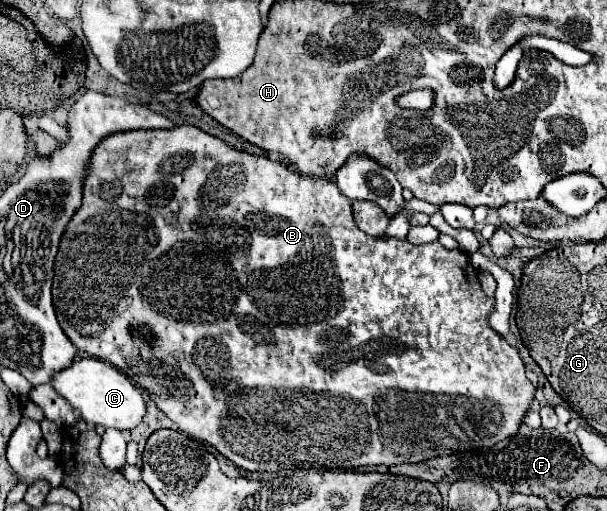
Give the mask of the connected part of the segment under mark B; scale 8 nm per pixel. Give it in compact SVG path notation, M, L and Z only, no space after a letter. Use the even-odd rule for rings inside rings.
M179 125L167 131L119 131L119 133L111 133L105 139L101 139L97 143L97 147L93 149L91 157L89 157L89 167L87 167L87 175L83 179L83 203L81 207L75 211L75 215L71 217L71 221L67 223L67 229L59 241L59 251L55 257L55 277L53 277L53 305L57 311L57 319L61 323L61 329L65 331L65 335L71 339L73 345L77 345L81 351L85 351L87 355L95 355L99 359L105 359L109 363L113 363L115 367L121 367L133 381L137 381L147 393L149 397L157 403L157 407L173 421L177 423L177 427L201 441L211 443L213 447L219 449L221 455L225 455L229 461L233 461L235 465L247 469L247 471L283 471L283 469L317 469L317 471L343 471L343 469L357 469L363 465L403 465L403 463L419 463L419 461L427 461L427 459L435 459L435 457L443 457L443 455L455 455L461 451L469 451L469 449L481 449L481 447L491 447L503 439L507 439L509 435L517 433L517 427L523 419L523 415L529 409L529 403L533 399L535 393L535 385L525 377L525 365L517 353L515 347L511 347L499 333L495 333L489 325L487 325L487 315L493 309L493 299L489 299L479 285L477 279L477 271L473 269L469 257L465 253L461 253L459 249L445 249L441 247L437 241L429 243L429 245L421 245L415 247L409 241L401 241L401 239L387 239L387 237L371 237L367 233L363 233L355 221L353 221L353 211L351 211L351 203L349 199L335 187L333 181L329 179L303 179L303 175L299 175L295 169L283 165L283 163L273 163L267 157L257 157L257 155L247 155L241 151L235 151L233 147L229 147L227 143L223 143L217 137L207 135L205 131L193 127L193 125ZM135 323L147 323L153 327L157 341L151 343L143 343L139 339L135 339L129 333L129 325Z

